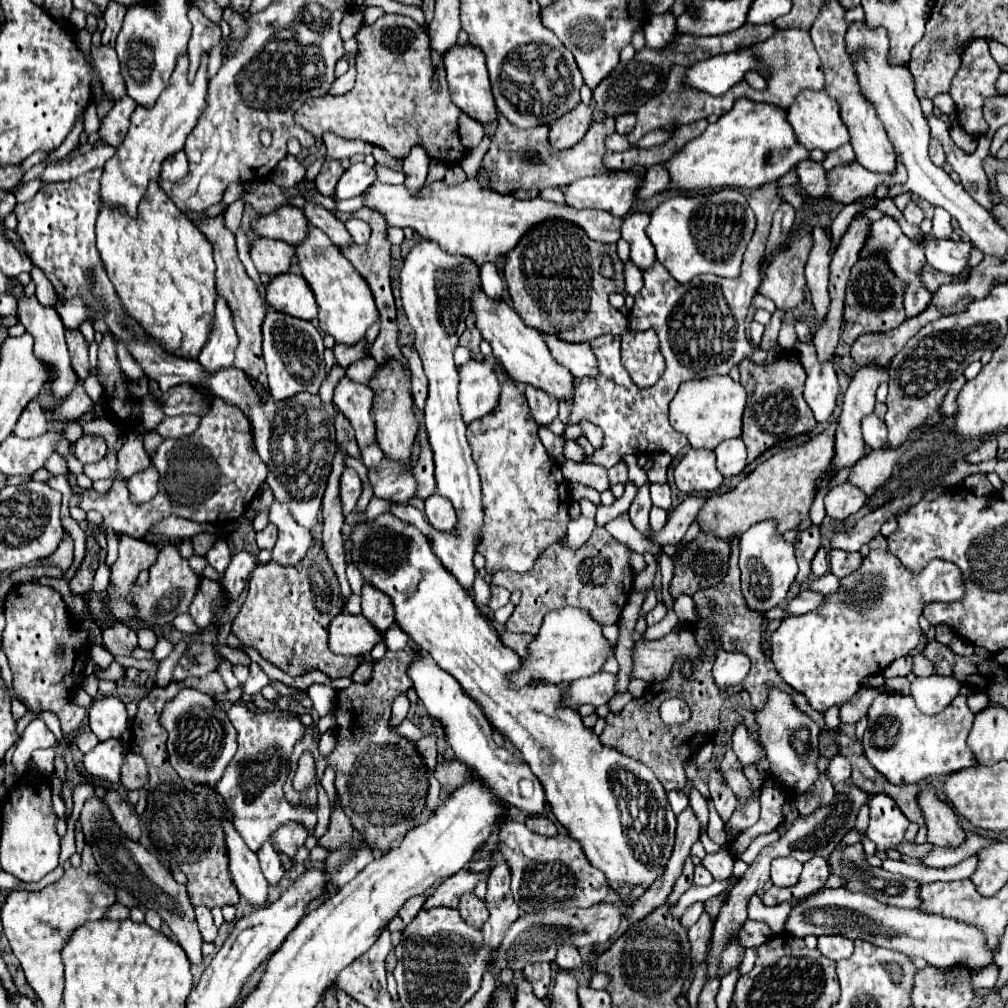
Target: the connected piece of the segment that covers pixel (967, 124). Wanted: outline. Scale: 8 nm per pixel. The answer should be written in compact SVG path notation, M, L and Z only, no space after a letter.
M978 38L974 40L962 54L962 66L958 68L958 74L954 76L952 80L952 88L950 88L950 96L956 104L956 118L958 118L958 124L974 138L982 136L986 130L988 130L988 122L984 120L984 114L982 114L982 106L984 106L984 100L990 98L990 96L1004 96L996 90L996 82L998 82L998 76L1000 76L1000 66L994 62L992 54L990 54L990 46L988 46L988 40L986 38Z

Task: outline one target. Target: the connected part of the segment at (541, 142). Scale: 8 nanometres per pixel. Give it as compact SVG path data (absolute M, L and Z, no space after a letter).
M500 116L498 130L492 136L490 148L482 160L482 168L490 172L492 188L500 194L510 194L512 190L518 190L518 188L538 188L538 190L544 190L548 186L564 188L578 178L616 172L614 168L608 168L604 164L604 154L606 154L604 140L614 132L616 132L614 120L602 118L590 126L588 134L578 144L566 150L554 150L554 146L548 140L548 134L550 134L548 124L520 130L520 128L514 128L504 116Z

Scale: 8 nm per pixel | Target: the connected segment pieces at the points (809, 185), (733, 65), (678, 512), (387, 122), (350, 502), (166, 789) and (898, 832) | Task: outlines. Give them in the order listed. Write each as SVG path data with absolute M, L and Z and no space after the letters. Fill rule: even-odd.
M802 160L796 164L796 174L800 180L800 186L812 196L812 198L824 198L826 196L826 172L820 162Z
M742 48L736 52L726 52L696 62L688 70L686 84L710 92L714 96L720 96L736 82L744 80L744 74L748 70L758 70L760 74L764 74L754 58L752 48Z
M688 496L680 506L676 506L670 512L668 522L664 524L662 530L658 530L658 532L652 530L654 538L650 538L650 542L656 544L656 546L666 546L666 544L676 546L684 538L688 526L696 520L696 516L698 516L700 508L704 506L704 502L706 502L704 496Z
M384 14L374 24L362 24L356 38L360 46L358 46L358 62L356 62L358 76L354 88L346 96L324 94L318 98L308 98L298 110L298 114L294 114L294 122L298 122L304 130L314 134L316 138L322 138L324 132L334 132L336 136L342 138L362 138L364 142L384 148L390 156L398 160L406 158L414 144L424 146L430 160L434 162L462 160L462 156L468 154L458 134L458 118L462 110L448 96L448 88L446 88L448 82L444 70L432 66L426 32L408 16ZM434 76L438 76L438 88L432 86Z
M346 468L340 480L342 486L342 506L344 506L344 516L354 510L360 494L362 494L362 480L352 468Z
M210 670L206 676L202 678L186 678L184 682L176 682L172 680L166 688L152 688L150 694L146 694L140 704L138 704L138 714L134 716L130 730L134 734L134 738L130 738L130 750L144 756L148 762L148 770L150 770L150 782L148 782L148 806L146 806L146 826L150 832L150 840L160 856L160 860L166 860L168 866L180 868L186 878L188 878L188 896L190 902L194 906L236 906L240 902L240 894L238 888L232 882L230 876L230 868L228 868L228 854L226 854L226 840L224 840L224 828L222 828L222 820L226 820L228 814L228 806L224 802L224 798L216 792L214 786L210 784L194 784L188 780L182 780L178 776L178 772L174 772L170 760L168 760L168 750L166 750L166 740L168 740L168 732L164 730L164 726L160 724L160 714L164 710L164 704L170 702L184 686L192 686L196 690L202 690L204 694L208 694L210 682L222 682L222 678Z
M890 796L870 798L870 824L866 836L876 844L878 852L896 850L904 842L904 834L910 820L900 812Z

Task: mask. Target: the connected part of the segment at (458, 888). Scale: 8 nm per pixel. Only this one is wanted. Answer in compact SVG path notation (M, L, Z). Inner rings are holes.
M490 868L482 870L482 872L472 872L472 870L462 870L456 872L454 876L448 876L442 886L436 888L436 892L432 896L428 896L424 908L432 908L432 906L450 906L456 908L460 902L460 896L466 892L474 892L476 884L480 880L486 880L490 876Z

